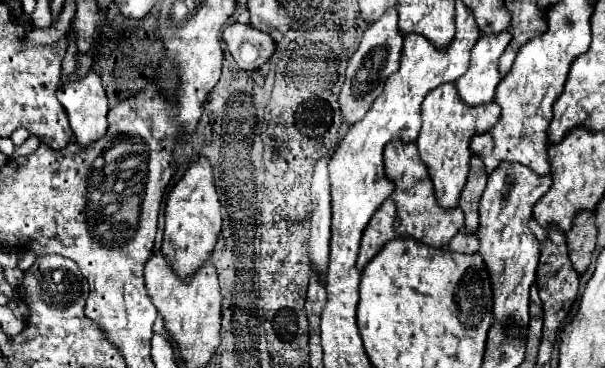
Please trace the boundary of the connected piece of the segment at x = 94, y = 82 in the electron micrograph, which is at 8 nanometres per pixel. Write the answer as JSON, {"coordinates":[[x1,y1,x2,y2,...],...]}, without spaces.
{"coordinates":[[66,34,68,38,68,52,66,52,66,58,64,58,64,72,62,72,62,86,58,88,58,100,60,104,66,108,66,114,68,114,68,120,70,120,70,126,72,126,72,132,74,132,74,138,80,146,88,146,92,144,94,140,102,138,106,134,106,114,108,114,108,100,106,100,106,92,104,92,104,86,102,86,102,80,100,76,90,70,86,76,82,76,80,80,70,80,70,76,76,72,76,58,78,58,78,48,74,46,74,34]]}

